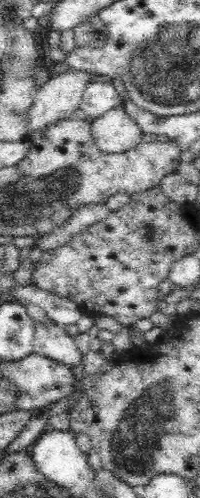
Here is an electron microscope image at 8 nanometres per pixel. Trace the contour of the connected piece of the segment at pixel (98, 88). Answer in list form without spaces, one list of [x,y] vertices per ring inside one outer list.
[[[90,83],[84,89],[84,95],[79,105],[87,118],[96,119],[104,115],[110,109],[119,108],[124,100],[121,99],[118,91],[109,83]]]

